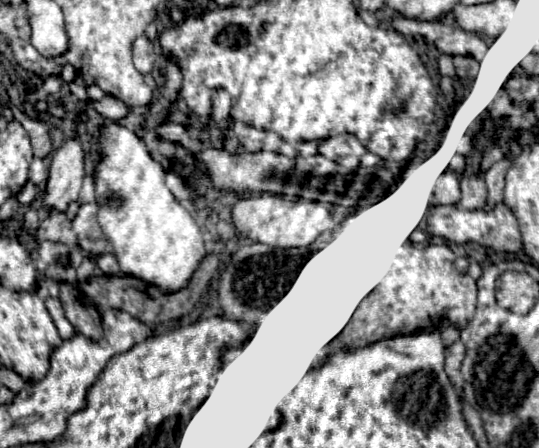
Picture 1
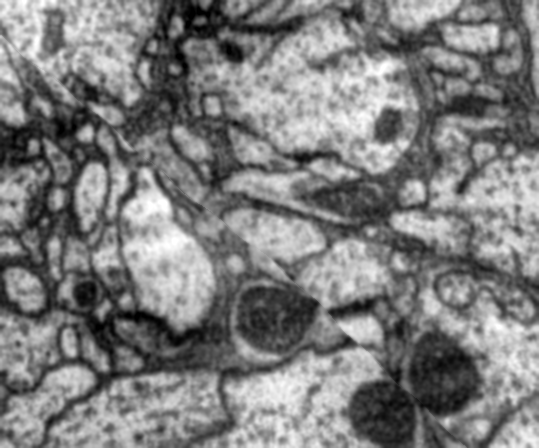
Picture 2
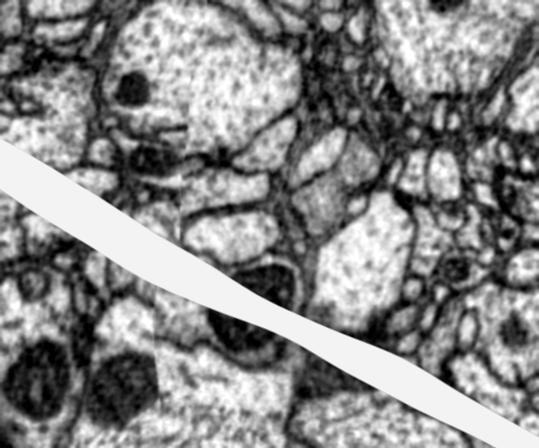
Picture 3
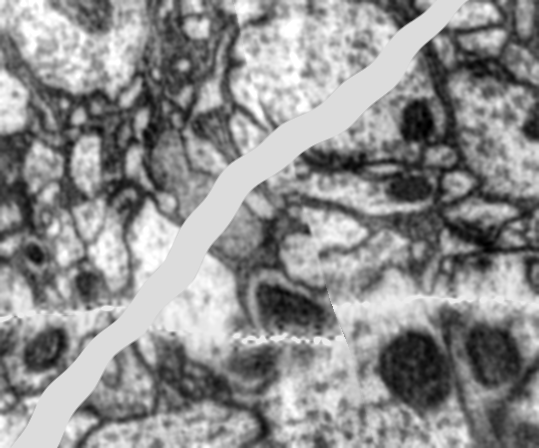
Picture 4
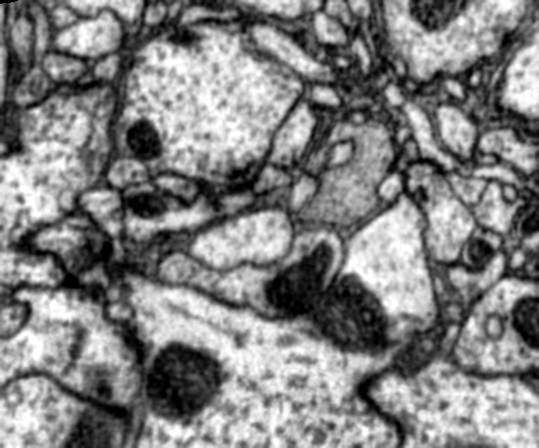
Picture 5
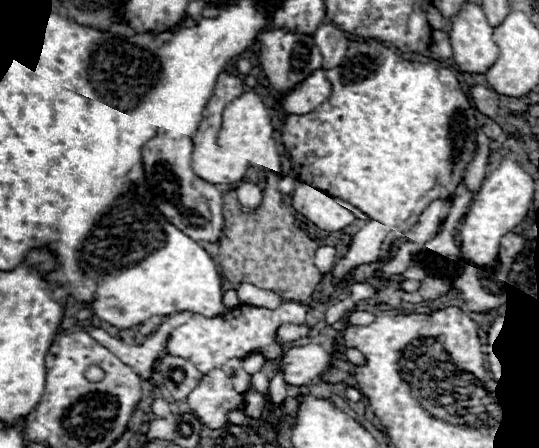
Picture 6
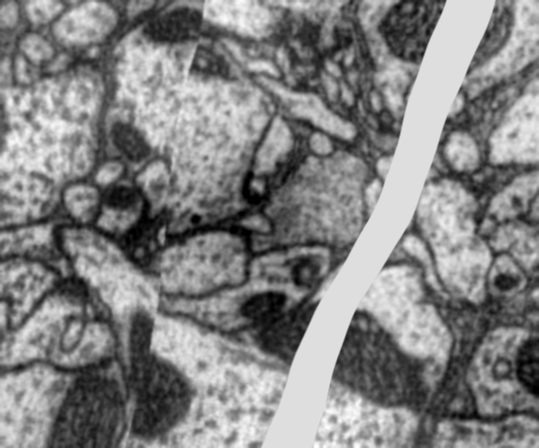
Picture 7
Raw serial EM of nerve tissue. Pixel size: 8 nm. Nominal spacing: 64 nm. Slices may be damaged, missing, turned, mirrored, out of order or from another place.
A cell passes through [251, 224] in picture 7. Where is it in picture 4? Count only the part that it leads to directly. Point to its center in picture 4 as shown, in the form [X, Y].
[204, 156]

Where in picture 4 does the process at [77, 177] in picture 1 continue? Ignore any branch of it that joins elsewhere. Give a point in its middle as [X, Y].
[85, 162]

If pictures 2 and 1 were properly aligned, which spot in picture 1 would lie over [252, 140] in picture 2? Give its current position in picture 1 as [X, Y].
[261, 129]

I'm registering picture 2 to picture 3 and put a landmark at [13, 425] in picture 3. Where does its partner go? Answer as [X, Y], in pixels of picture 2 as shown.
[461, 418]

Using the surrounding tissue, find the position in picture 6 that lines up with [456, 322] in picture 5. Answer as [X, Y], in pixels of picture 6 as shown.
[106, 338]

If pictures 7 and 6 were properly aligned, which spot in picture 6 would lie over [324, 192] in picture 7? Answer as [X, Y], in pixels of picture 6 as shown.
[276, 252]

